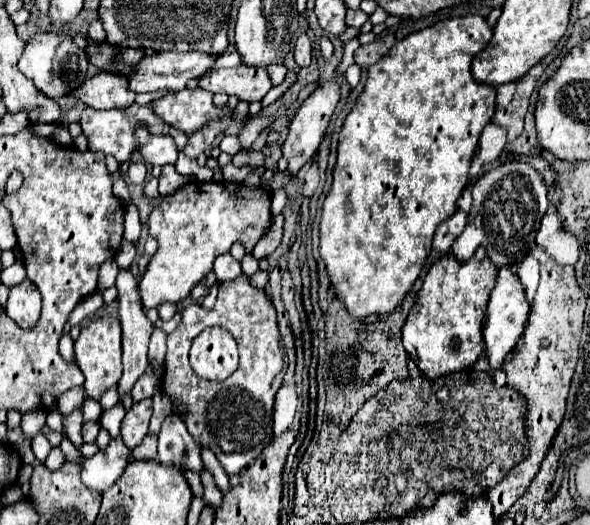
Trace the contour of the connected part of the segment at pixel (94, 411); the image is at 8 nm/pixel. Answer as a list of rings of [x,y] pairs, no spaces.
[[[89,398],[85,400],[85,406],[83,406],[85,420],[99,420],[101,412],[103,412],[103,408],[101,408],[101,404],[97,400],[89,400]]]

